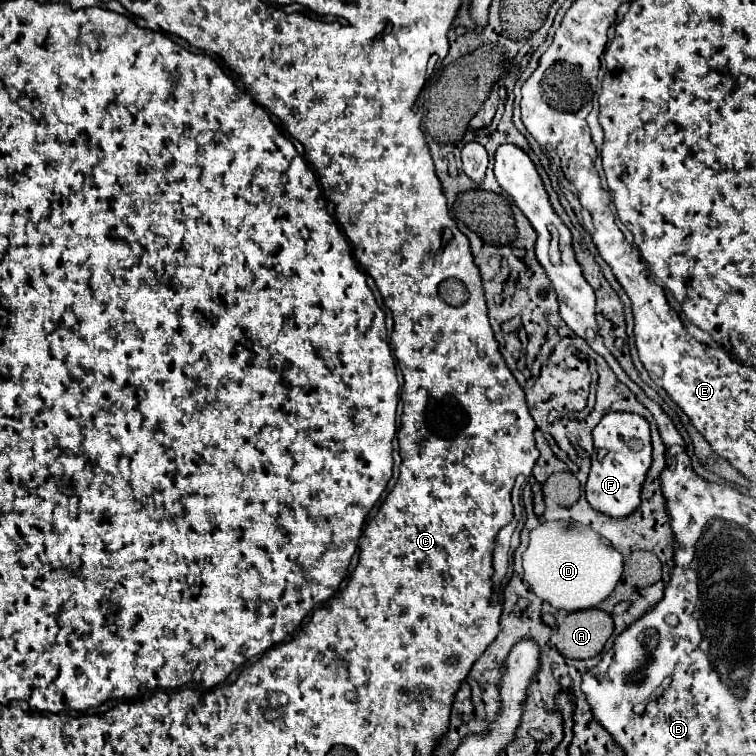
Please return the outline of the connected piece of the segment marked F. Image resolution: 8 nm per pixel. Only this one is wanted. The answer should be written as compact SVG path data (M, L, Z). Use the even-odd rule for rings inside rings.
M607 413L599 425L593 429L595 455L591 463L591 473L585 483L585 497L589 505L609 517L627 517L641 503L641 487L651 467L651 435L649 423L635 413ZM605 447L609 455L597 459L597 451Z

